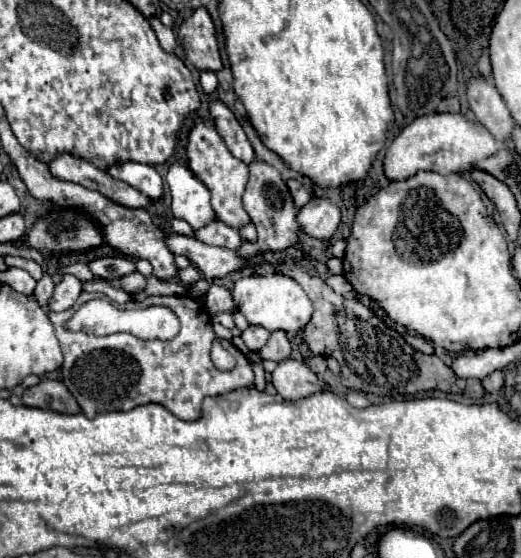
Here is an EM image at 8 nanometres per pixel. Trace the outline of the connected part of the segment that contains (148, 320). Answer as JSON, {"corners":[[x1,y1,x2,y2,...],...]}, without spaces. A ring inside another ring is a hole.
{"corners":[[95,299,89,301,78,309,73,319,65,324,68,330,84,331,87,327,93,327,93,335,111,335,119,331,127,331,139,339,173,339,179,333,179,319,175,319,175,313,167,307,147,307,147,309,119,309,107,299]]}

